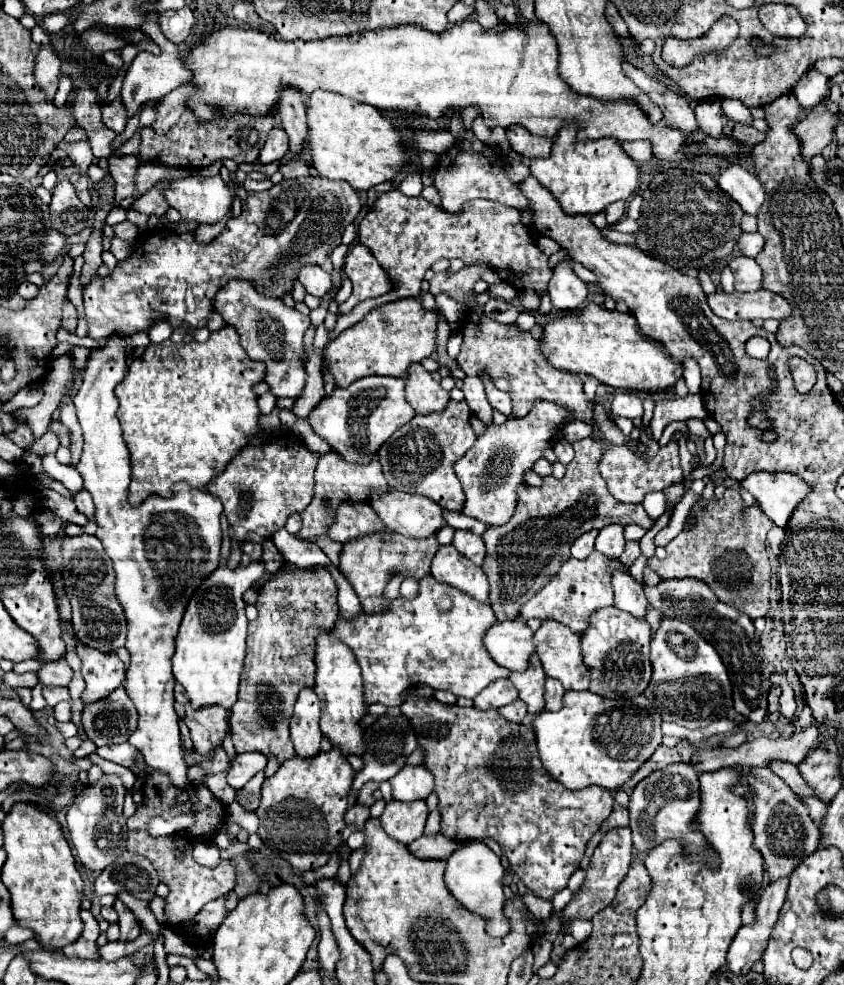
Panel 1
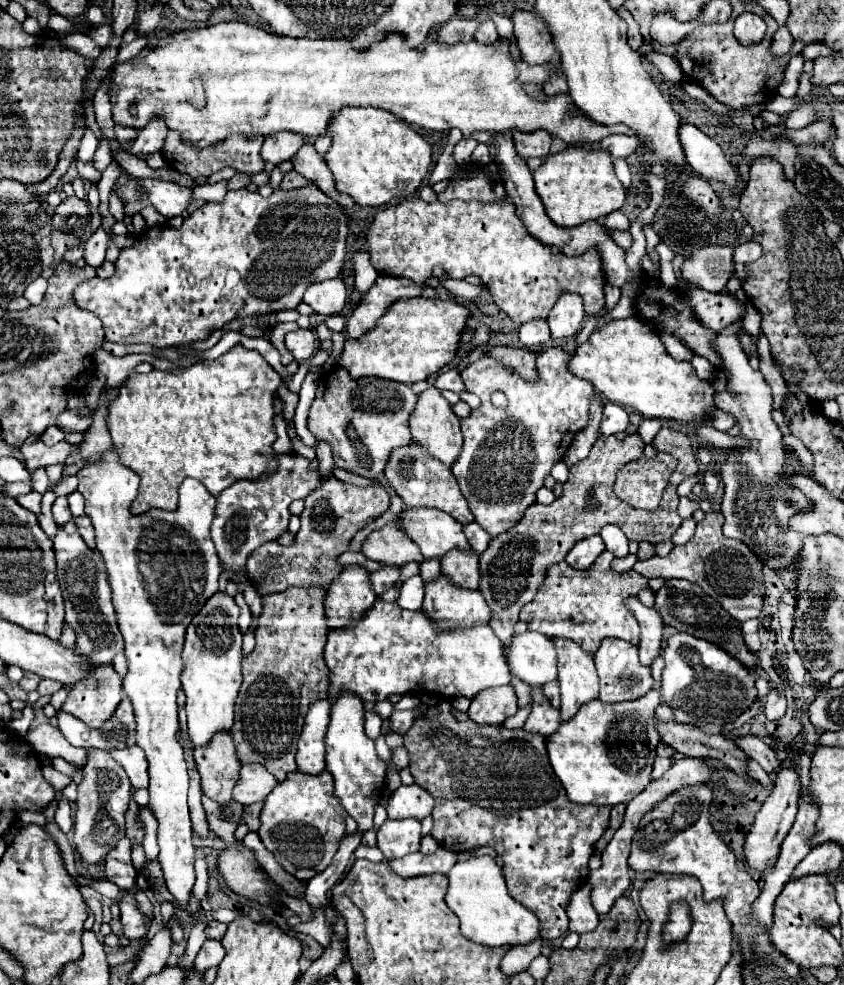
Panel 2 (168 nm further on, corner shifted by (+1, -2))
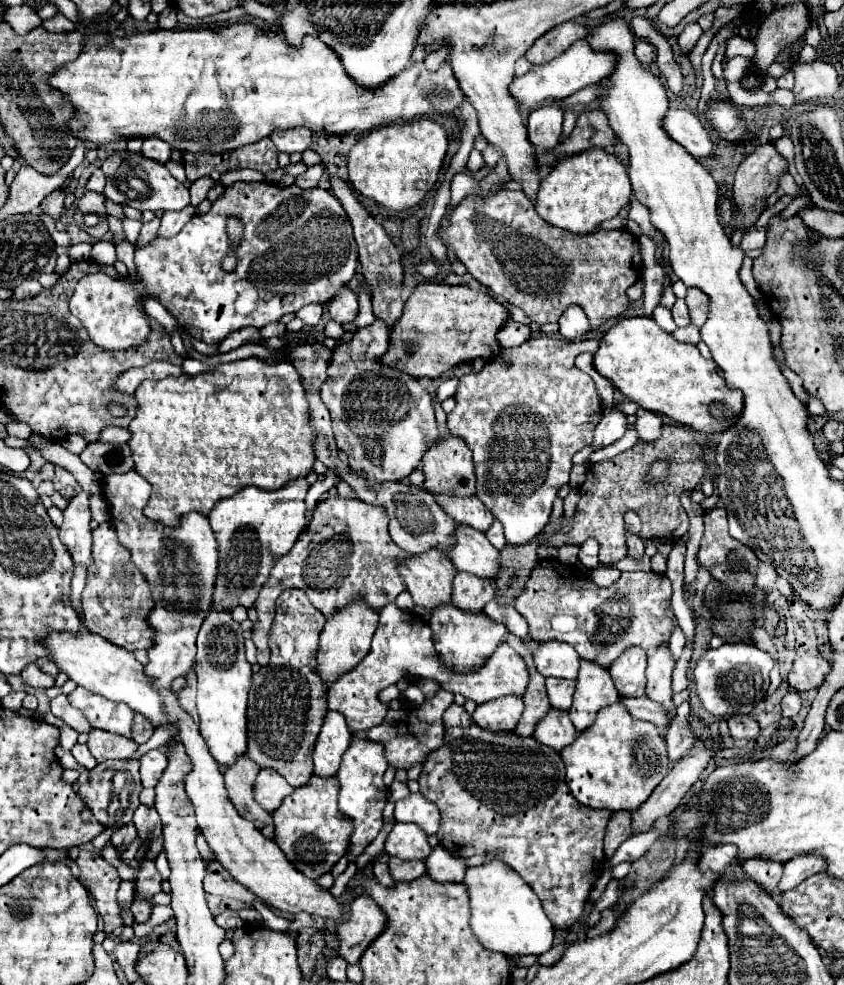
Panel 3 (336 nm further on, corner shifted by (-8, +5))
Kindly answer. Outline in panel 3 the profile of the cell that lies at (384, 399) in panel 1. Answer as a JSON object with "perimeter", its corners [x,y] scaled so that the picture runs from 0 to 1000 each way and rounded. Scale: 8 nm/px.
{"perimeter":[[[444,324],[435,332],[425,332],[411,348],[399,350],[397,362],[390,369],[390,383],[380,391],[380,405],[392,419],[399,454],[411,460],[414,474],[423,482],[437,488],[473,488],[482,484],[489,476],[494,476],[508,448],[518,446],[518,427],[513,421],[513,409],[511,409],[508,397],[494,385],[480,379],[473,379],[468,375],[451,373],[451,369],[444,364],[435,364],[435,362],[447,362],[447,360],[437,360],[437,356],[432,354],[428,358],[428,350],[430,352],[451,350],[454,346],[461,346],[461,336],[463,336],[461,330],[456,330],[456,326],[449,326],[449,324]]]}

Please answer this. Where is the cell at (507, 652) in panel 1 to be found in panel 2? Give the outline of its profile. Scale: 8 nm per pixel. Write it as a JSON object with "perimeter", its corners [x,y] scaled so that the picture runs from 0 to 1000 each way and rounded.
{"perimeter":[[[637,642],[609,646],[602,658],[602,676],[607,684],[628,696],[642,696],[661,688],[659,658],[652,648]]]}

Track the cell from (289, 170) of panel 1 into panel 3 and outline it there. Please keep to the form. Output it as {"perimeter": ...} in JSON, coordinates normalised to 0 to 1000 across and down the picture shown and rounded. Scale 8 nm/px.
{"perimeter":[[[371,168],[366,170],[361,176],[357,176],[352,182],[350,182],[350,188],[357,190],[357,192],[368,192],[368,190],[376,190],[380,178],[383,178],[383,168]]]}

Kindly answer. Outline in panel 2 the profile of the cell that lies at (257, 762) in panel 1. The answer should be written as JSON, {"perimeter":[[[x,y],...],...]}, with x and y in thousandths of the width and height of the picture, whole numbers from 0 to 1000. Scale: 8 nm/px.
{"perimeter":[[[291,776],[287,778],[287,788],[277,800],[277,812],[289,818],[313,814],[327,796],[327,790],[310,780],[310,776]]]}

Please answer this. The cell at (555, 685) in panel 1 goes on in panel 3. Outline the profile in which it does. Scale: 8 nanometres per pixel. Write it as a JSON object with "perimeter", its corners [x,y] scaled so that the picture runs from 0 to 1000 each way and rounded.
{"perimeter":[[[660,687],[648,689],[648,706],[650,706],[653,716],[660,720],[674,720],[677,718],[679,702],[681,702],[681,691],[660,689]]]}

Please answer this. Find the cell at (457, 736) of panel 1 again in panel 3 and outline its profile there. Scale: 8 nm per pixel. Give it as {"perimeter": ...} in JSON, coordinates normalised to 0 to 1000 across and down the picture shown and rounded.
{"perimeter":[[[534,714],[534,718],[527,722],[525,726],[525,736],[527,736],[527,748],[525,748],[525,756],[520,760],[515,760],[515,764],[506,766],[506,773],[501,775],[501,783],[496,787],[496,797],[499,797],[499,805],[515,813],[520,823],[523,823],[523,840],[518,844],[520,856],[537,868],[537,870],[560,870],[565,866],[584,866],[591,864],[591,872],[598,874],[601,878],[605,878],[605,882],[610,882],[620,894],[636,907],[636,911],[643,917],[643,923],[650,931],[650,935],[655,937],[658,943],[677,943],[688,931],[691,931],[691,923],[693,923],[693,915],[698,911],[698,905],[705,896],[705,892],[714,886],[717,882],[717,866],[714,866],[714,848],[717,848],[717,840],[722,829],[726,827],[722,821],[700,821],[695,817],[686,817],[686,813],[681,813],[681,809],[677,809],[677,803],[672,801],[669,795],[669,777],[662,769],[662,764],[658,764],[653,758],[634,752],[634,748],[615,748],[613,744],[577,744],[577,740],[568,740],[568,736],[563,736],[563,732],[558,732],[558,726],[551,722],[549,716]]]}

